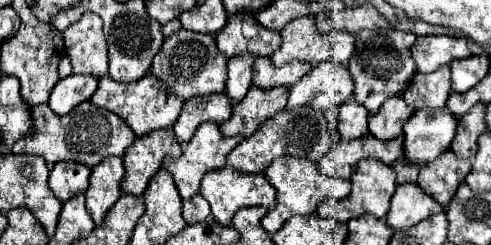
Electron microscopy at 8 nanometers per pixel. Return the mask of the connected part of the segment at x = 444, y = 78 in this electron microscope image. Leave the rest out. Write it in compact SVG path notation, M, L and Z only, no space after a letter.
M442 66L432 74L416 74L402 98L412 108L442 108L450 96L450 68Z

